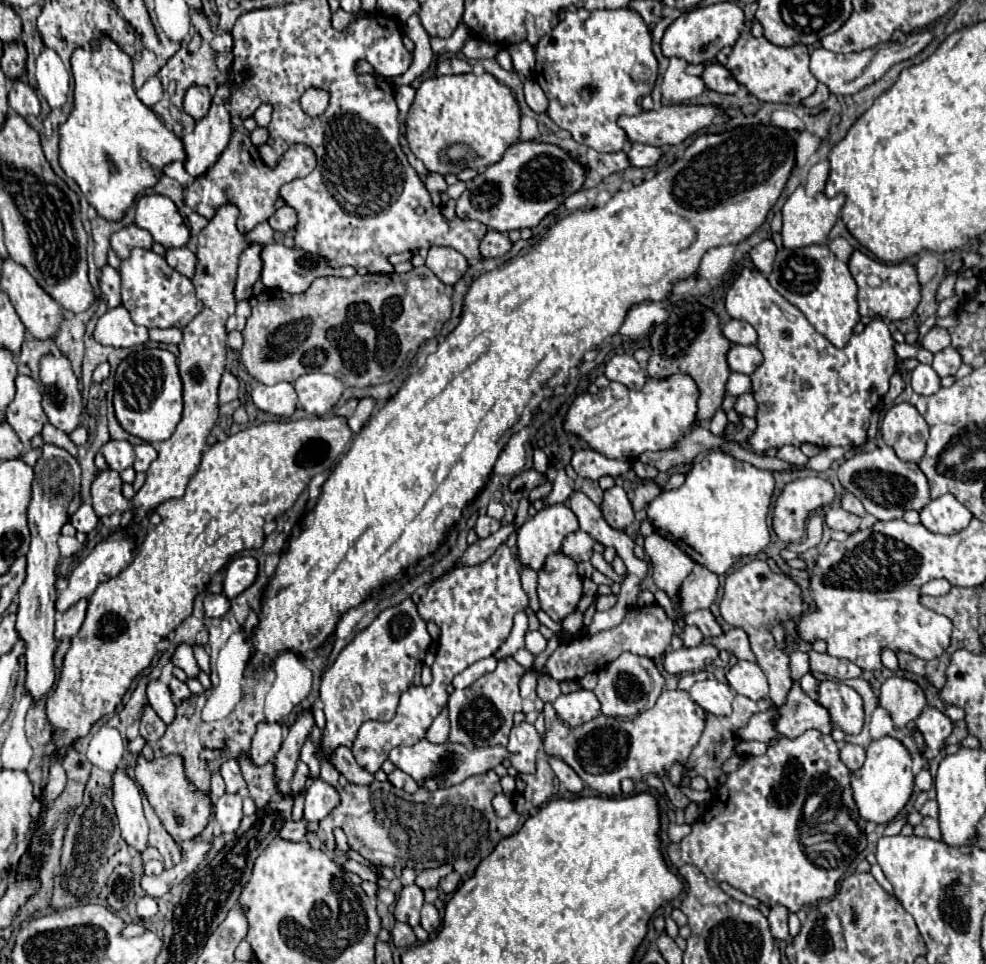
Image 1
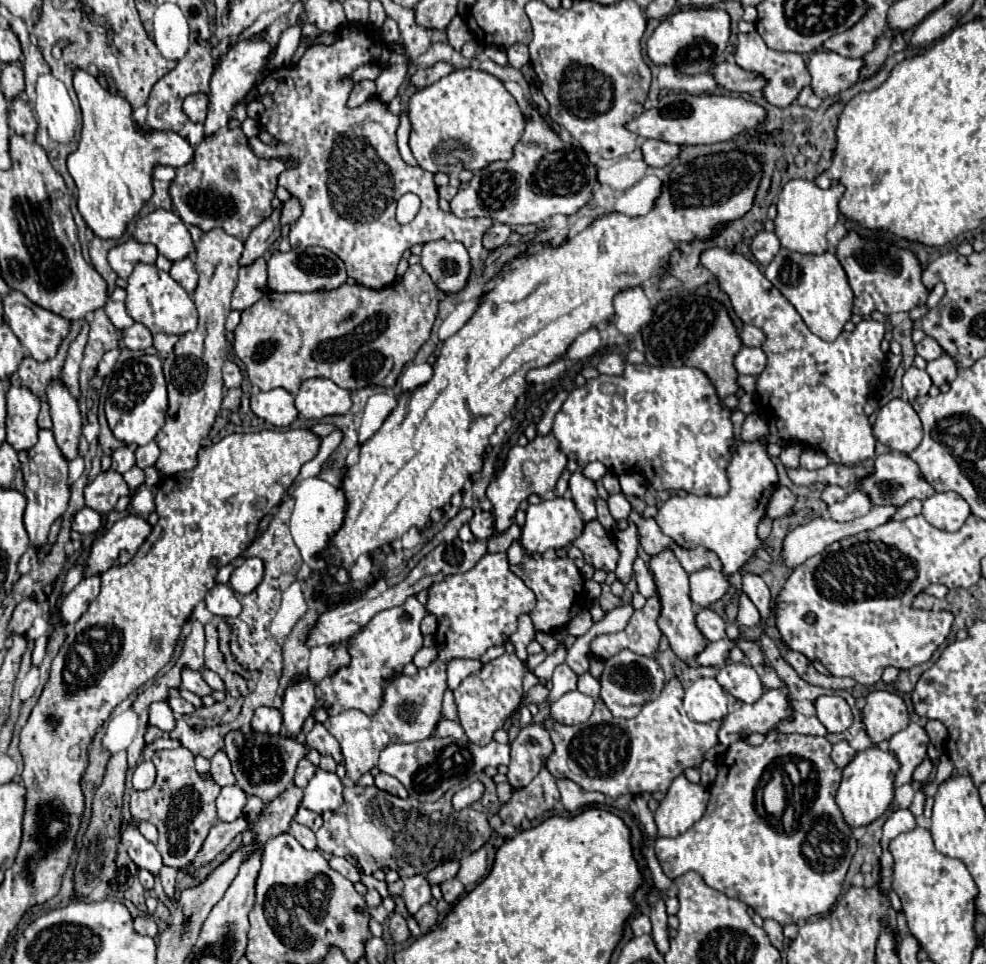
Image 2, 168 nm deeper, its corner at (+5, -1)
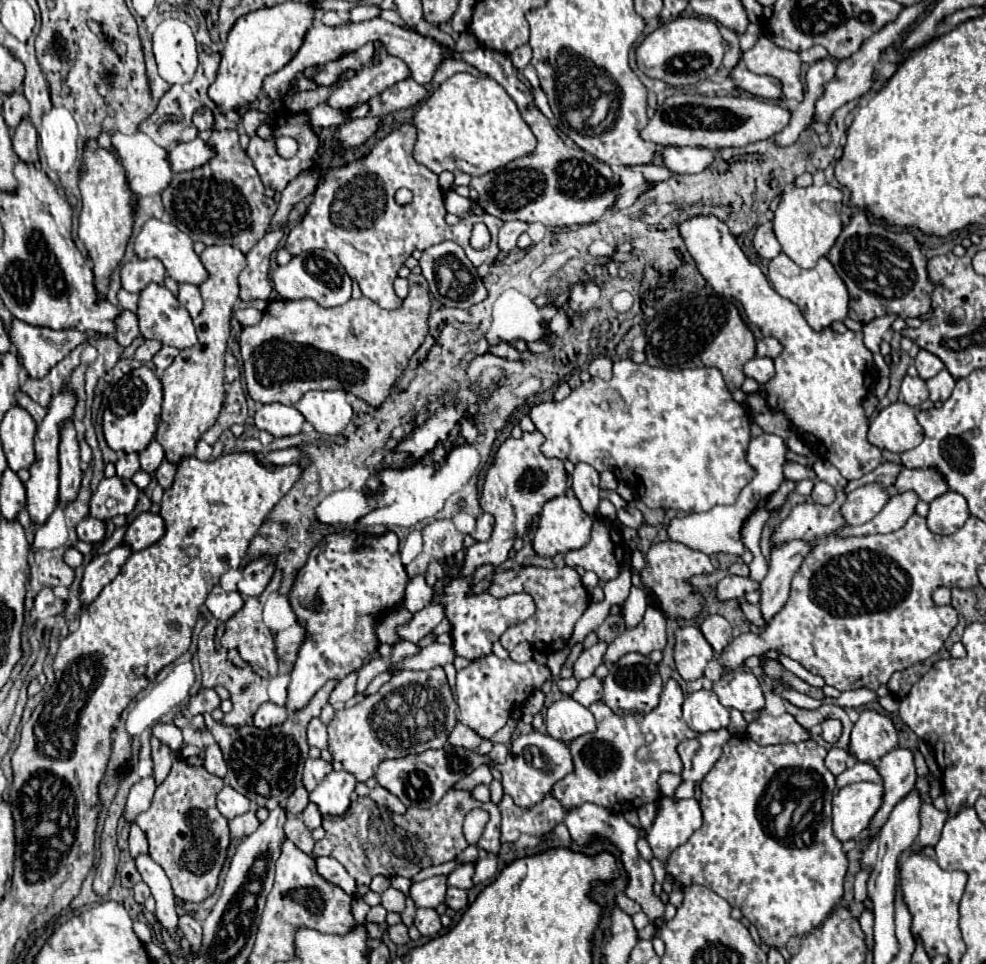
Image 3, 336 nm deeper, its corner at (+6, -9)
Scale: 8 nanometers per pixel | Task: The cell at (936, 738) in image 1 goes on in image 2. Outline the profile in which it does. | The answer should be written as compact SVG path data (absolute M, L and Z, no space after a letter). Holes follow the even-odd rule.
M913 722L889 740L889 750L895 754L899 762L899 770L895 774L895 786L911 784L913 770L927 758L927 744L929 736L925 728Z

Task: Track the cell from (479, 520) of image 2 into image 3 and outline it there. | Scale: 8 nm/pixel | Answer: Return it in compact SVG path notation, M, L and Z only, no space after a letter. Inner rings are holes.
M482 514L478 518L478 524L476 524L476 530L470 534L474 540L478 542L486 542L492 534L492 526L494 526L494 518L490 514Z

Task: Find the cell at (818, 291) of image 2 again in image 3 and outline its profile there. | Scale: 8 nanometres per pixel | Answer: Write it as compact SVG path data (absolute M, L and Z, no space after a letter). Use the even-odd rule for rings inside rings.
M778 254L774 260L770 260L768 280L780 296L788 298L800 308L808 326L816 332L828 328L836 320L842 322L848 318L848 290L828 258L820 258L812 270L804 270L796 266L786 254Z

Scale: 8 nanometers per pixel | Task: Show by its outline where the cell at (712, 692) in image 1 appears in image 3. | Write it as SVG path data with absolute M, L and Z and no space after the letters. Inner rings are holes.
M698 690L686 696L684 700L684 722L694 732L710 732L720 730L730 724L730 710L718 702L714 690Z

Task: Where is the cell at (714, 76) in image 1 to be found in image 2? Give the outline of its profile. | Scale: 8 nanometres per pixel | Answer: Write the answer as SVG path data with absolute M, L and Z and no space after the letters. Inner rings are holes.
M729 62L717 64L713 76L715 76L719 86L723 86L723 88L727 88L731 92L739 92L739 94L761 92L763 86L767 84L767 80L761 74L743 70L737 64L729 64Z

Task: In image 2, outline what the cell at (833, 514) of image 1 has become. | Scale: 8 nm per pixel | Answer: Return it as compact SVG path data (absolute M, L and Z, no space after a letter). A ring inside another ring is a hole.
M853 490L851 494L847 494L845 500L835 502L833 506L829 506L829 514L837 522L855 520L859 516L865 516L869 510L871 510L871 500L861 490Z

